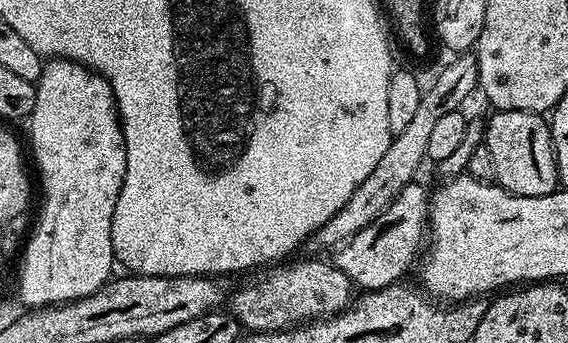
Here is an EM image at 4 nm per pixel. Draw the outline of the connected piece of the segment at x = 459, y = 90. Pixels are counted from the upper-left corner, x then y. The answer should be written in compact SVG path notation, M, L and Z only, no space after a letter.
M457 54L452 57L453 61L450 62L449 65L446 66L445 69L442 70L441 73L438 74L437 77L433 80L433 85L426 87L424 91L421 93L421 97L419 98L419 106L417 108L417 111L415 113L415 118L411 118L411 123L408 124L406 128L403 130L399 130L397 133L395 133L393 140L390 142L390 144L387 146L387 154L383 154L383 158L379 158L379 163L376 164L375 170L371 170L371 174L367 174L367 178L363 178L363 182L360 184L359 187L355 190L355 194L351 194L351 198L347 203L342 206L340 210L338 210L337 213L335 213L325 224L322 226L322 228L319 229L319 231L313 233L312 236L309 237L307 241L307 248L310 248L310 253L313 254L321 254L324 252L321 252L324 250L324 248L330 248L330 250L336 249L338 246L345 243L345 241L350 240L352 236L355 234L359 234L359 230L363 230L363 226L367 226L371 222L375 222L375 218L379 218L383 214L383 210L387 210L387 206L391 206L391 202L395 202L395 198L400 194L400 192L403 191L404 188L407 187L407 185L414 183L418 179L417 171L421 168L421 163L426 163L427 160L427 141L431 138L431 134L433 131L435 131L435 126L439 123L439 118L444 118L445 115L451 114L452 112L458 111L462 107L461 103L464 102L465 99L468 98L469 95L472 94L472 92L476 93L478 91L477 86L477 57L473 54Z

